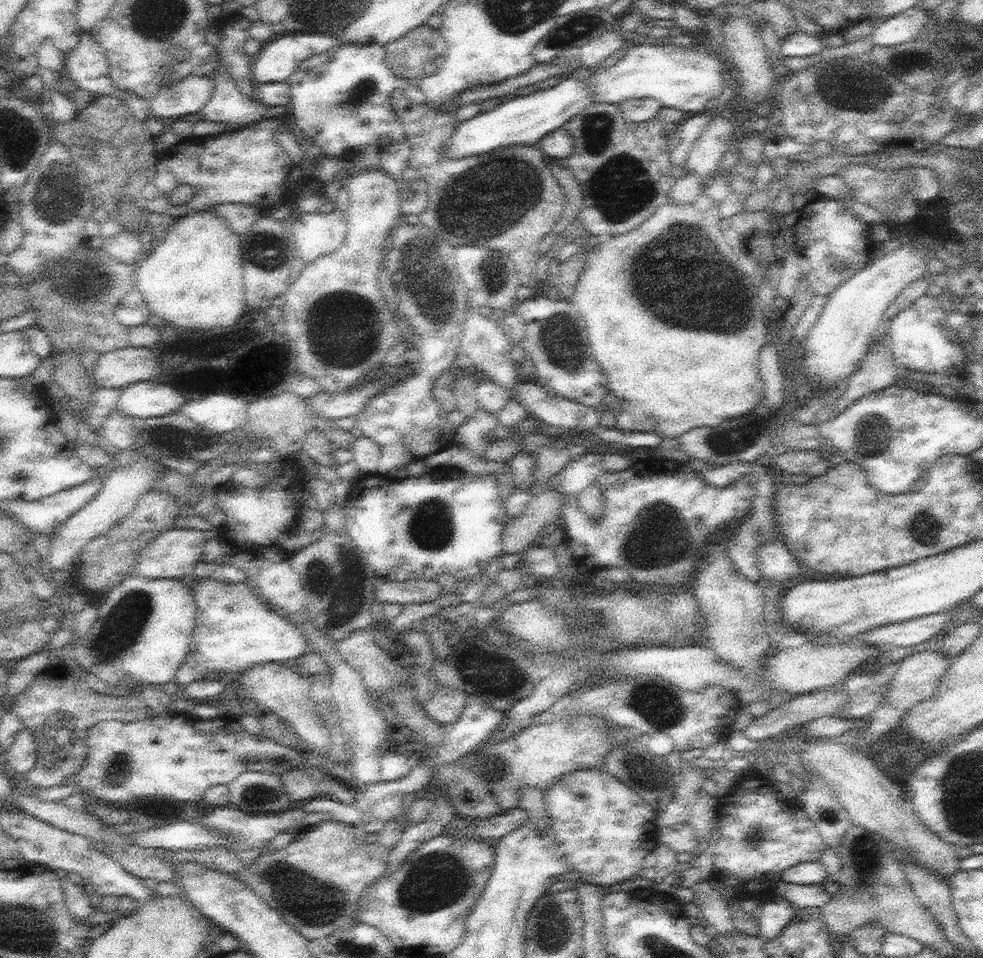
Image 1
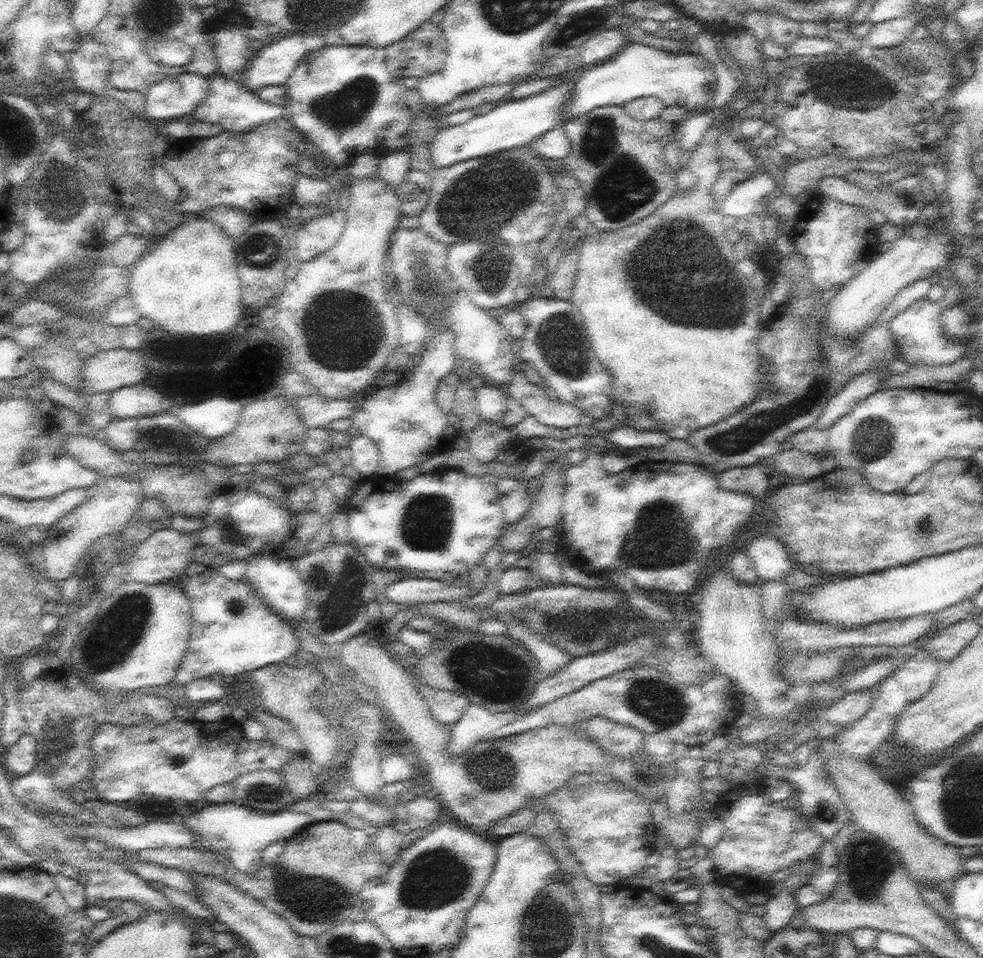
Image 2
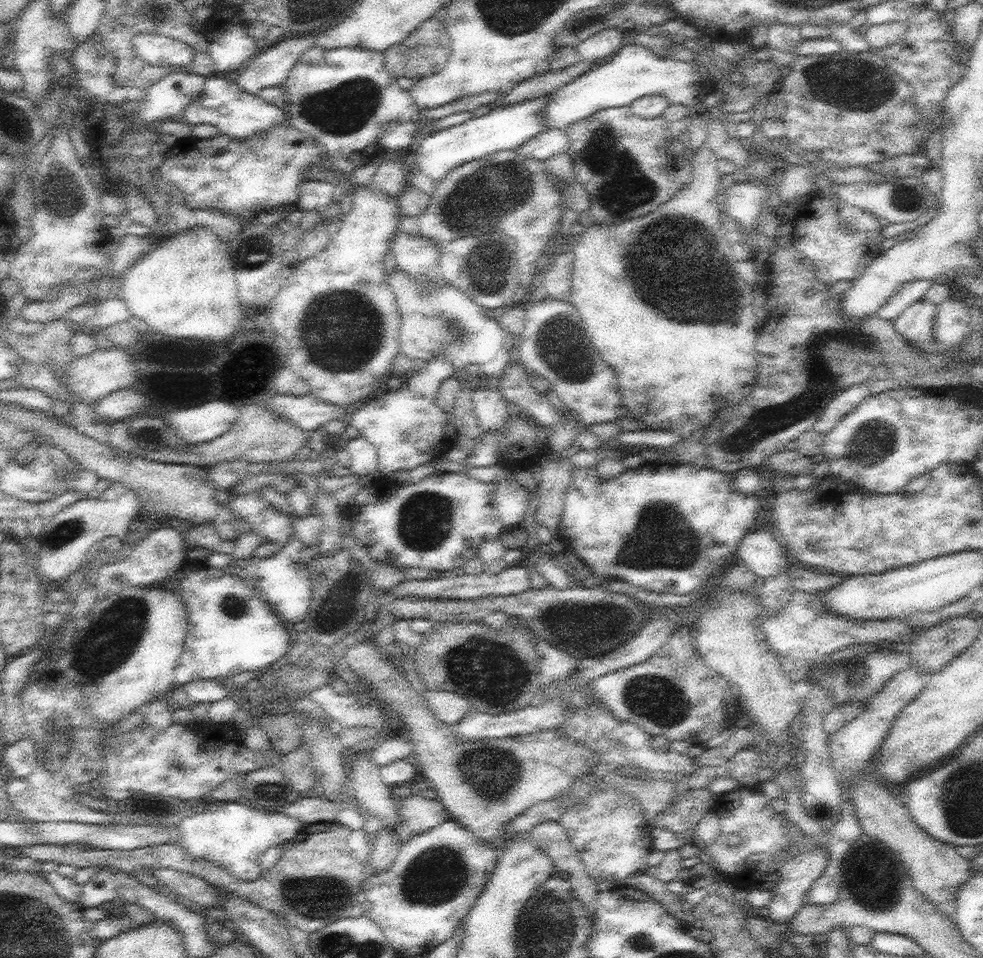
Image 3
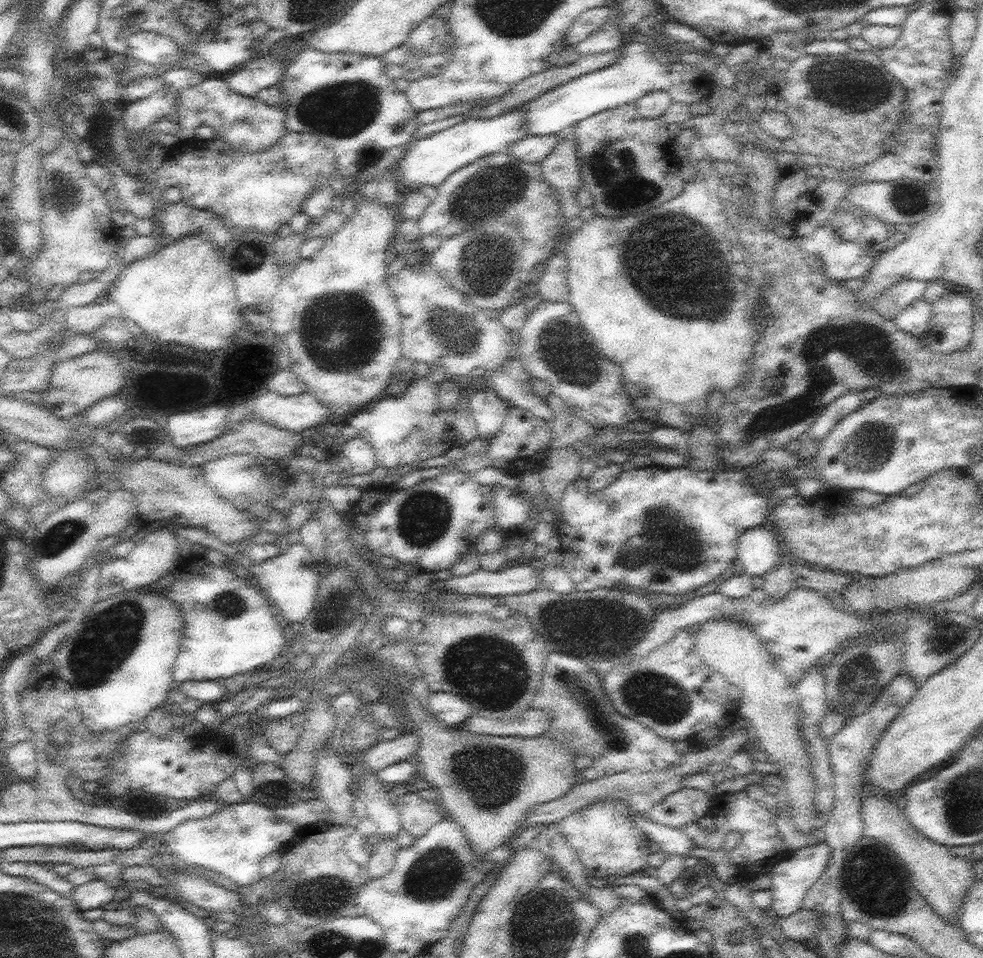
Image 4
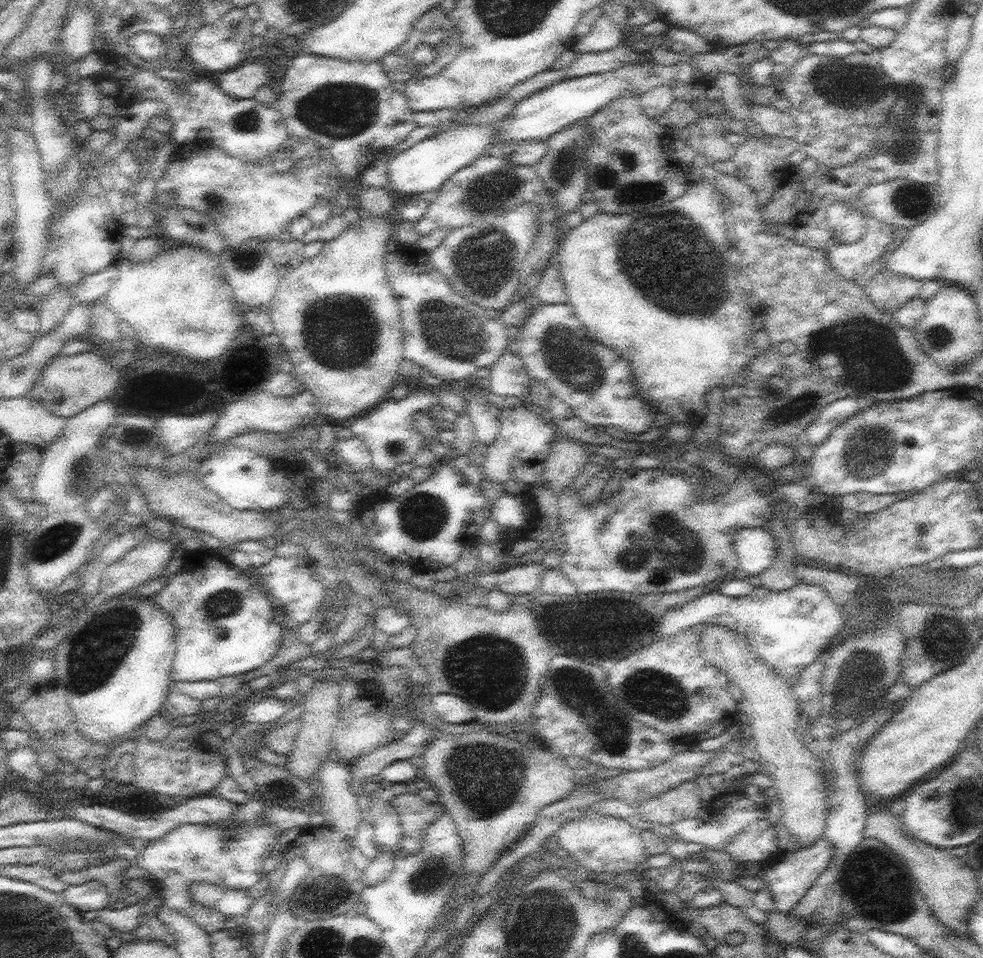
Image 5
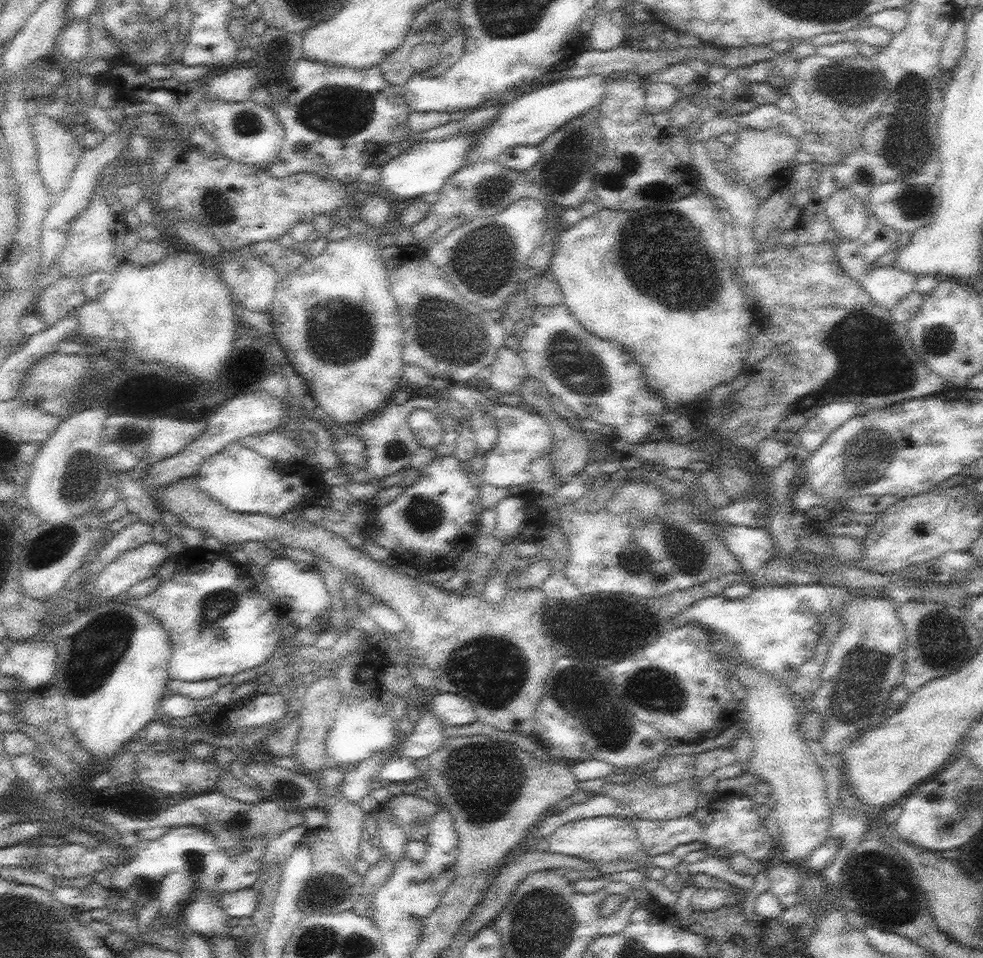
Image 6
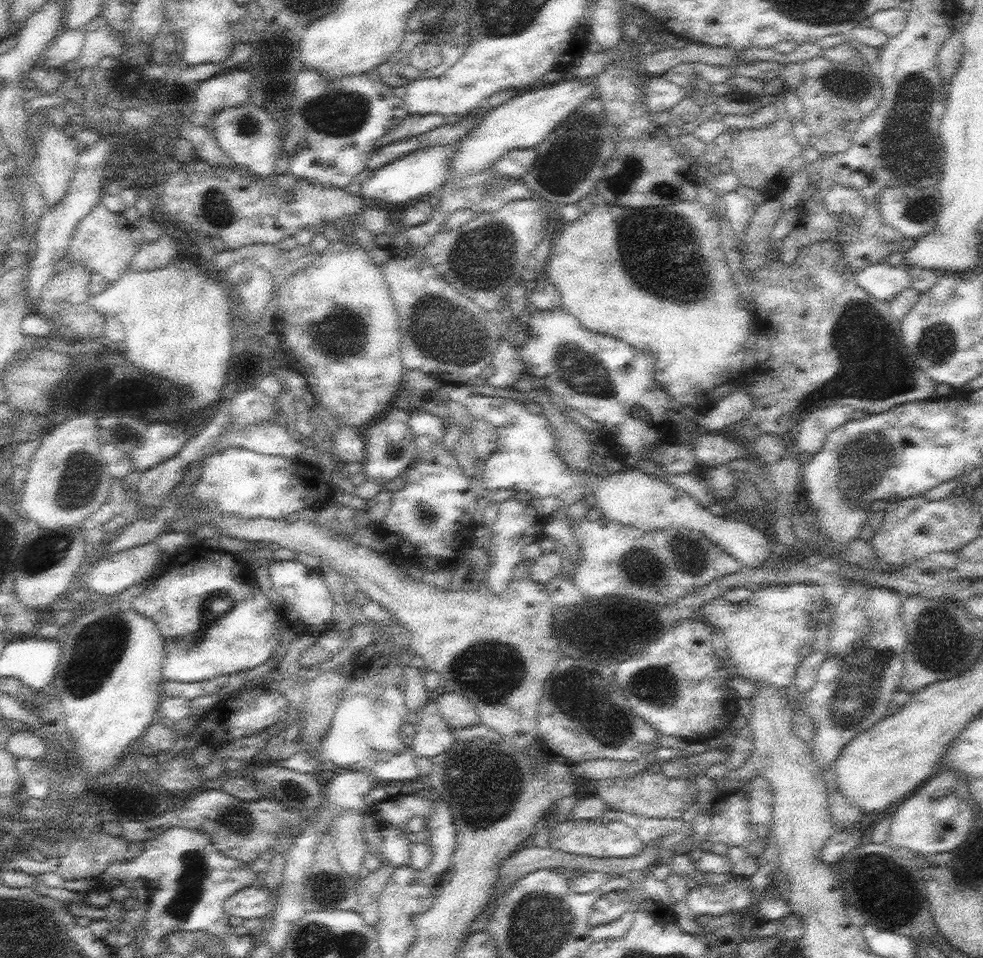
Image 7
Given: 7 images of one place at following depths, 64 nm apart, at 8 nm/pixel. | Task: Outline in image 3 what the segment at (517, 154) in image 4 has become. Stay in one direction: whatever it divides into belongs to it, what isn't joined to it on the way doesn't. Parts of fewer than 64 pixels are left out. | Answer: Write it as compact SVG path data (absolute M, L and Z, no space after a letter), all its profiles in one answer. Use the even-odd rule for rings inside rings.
M566 129L544 130L528 142L520 145L517 152L526 158L536 158L545 161L546 159L562 153L569 148L570 136Z

